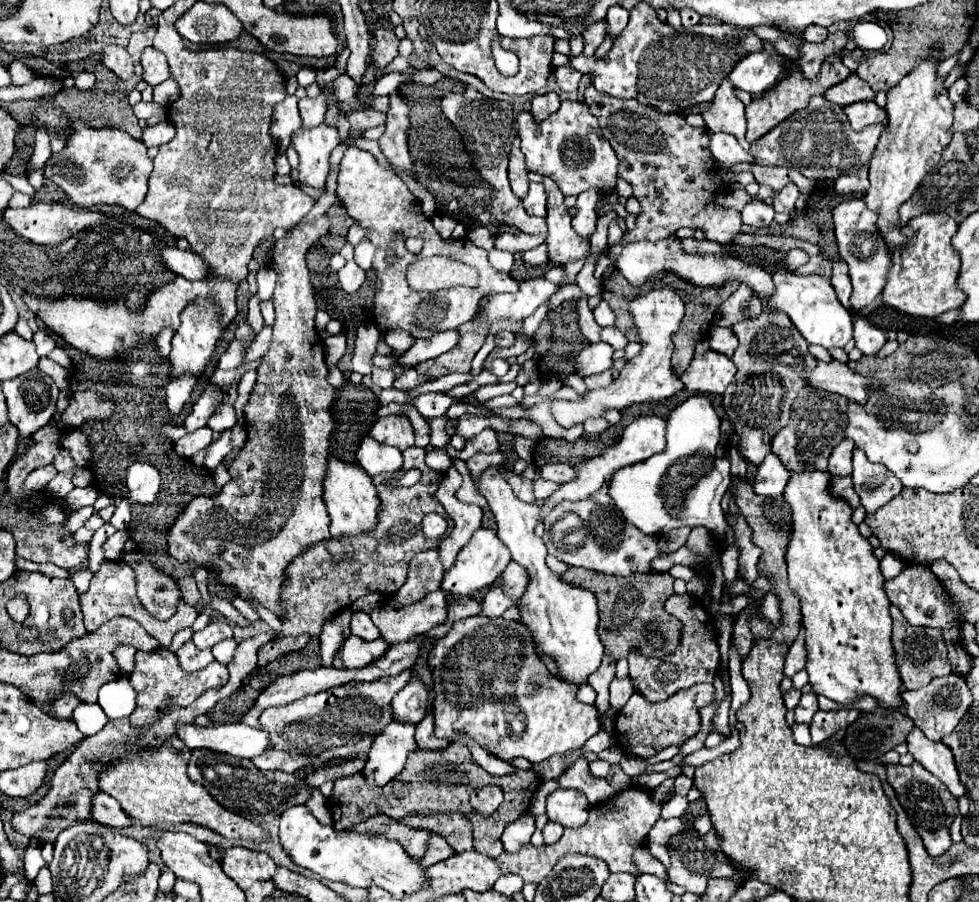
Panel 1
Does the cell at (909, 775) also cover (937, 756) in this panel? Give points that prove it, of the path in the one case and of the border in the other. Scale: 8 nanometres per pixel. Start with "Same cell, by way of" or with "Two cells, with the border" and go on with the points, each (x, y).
Two cells, with the border (916, 761), (925, 770), (931, 772), (933, 776), (936, 776), (957, 799)

